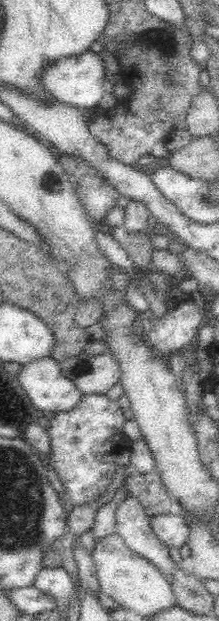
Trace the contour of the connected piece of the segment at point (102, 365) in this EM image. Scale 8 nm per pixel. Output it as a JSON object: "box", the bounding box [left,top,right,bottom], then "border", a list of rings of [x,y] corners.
{"box":[59,351,122,394],"border":[[[109,351],[96,355],[81,352],[59,362],[65,376],[78,385],[84,394],[105,394],[122,376],[122,365]]]}

